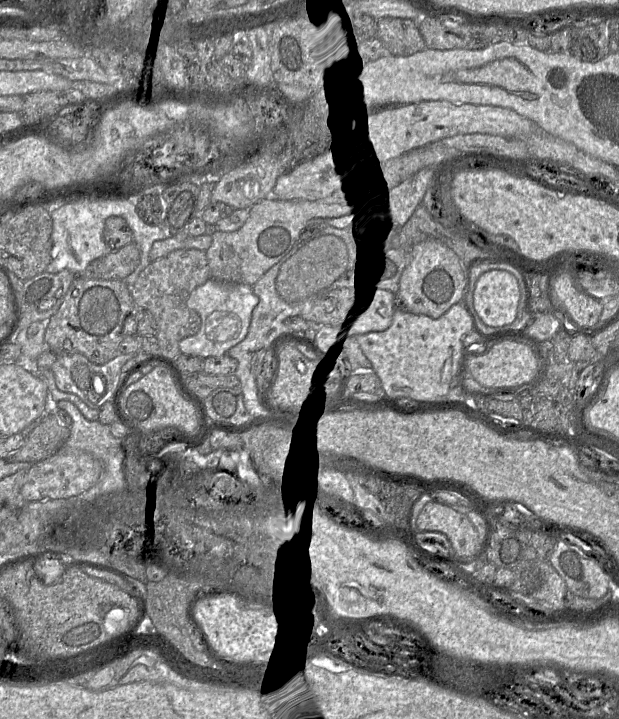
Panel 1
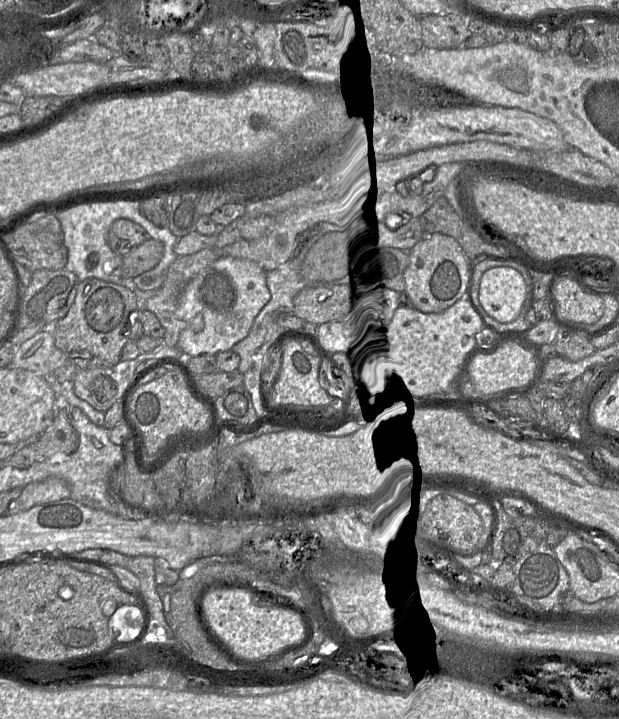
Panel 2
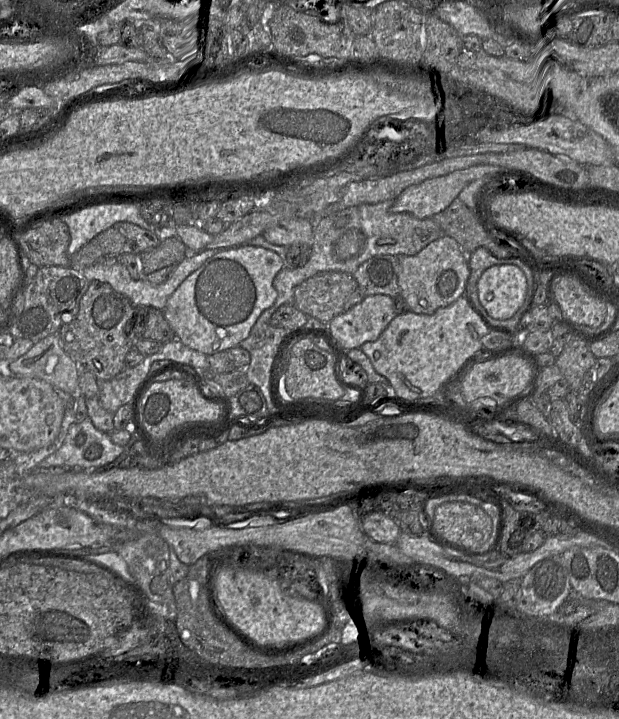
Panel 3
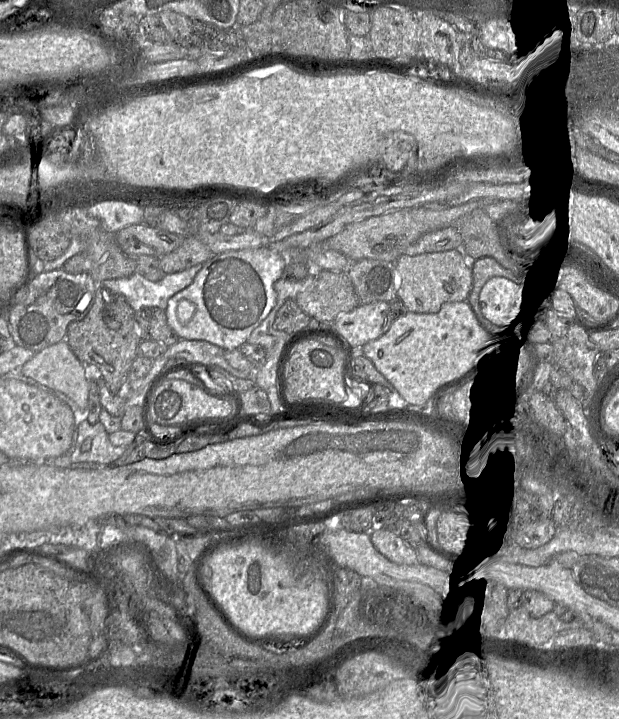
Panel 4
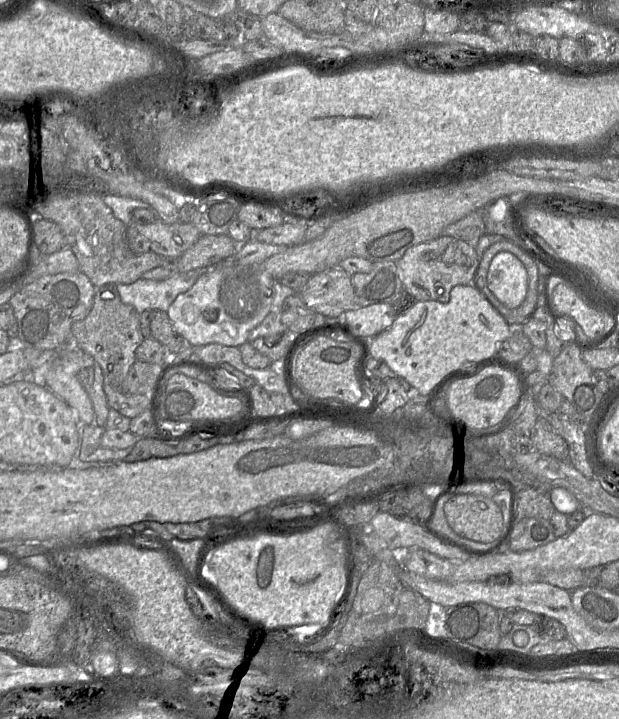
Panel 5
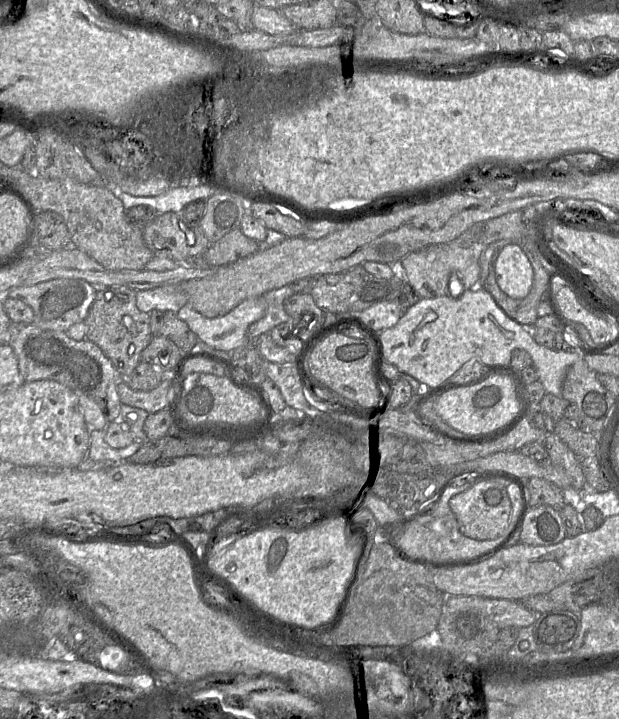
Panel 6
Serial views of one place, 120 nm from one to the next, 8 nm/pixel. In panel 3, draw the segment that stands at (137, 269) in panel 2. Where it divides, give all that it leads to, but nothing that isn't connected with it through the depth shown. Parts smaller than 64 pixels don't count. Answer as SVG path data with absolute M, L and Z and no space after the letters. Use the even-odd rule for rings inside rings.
M167 236L152 250L140 254L146 275L172 264L179 264L189 256L189 250L178 236Z

